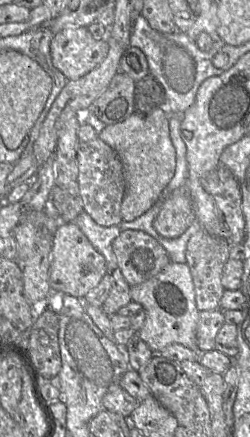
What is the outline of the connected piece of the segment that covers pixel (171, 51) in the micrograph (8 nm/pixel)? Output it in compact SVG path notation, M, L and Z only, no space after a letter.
M138 16L133 23L129 45L140 49L146 56L149 74L160 83L165 92L165 102L160 107L164 112L183 114L195 101L197 91L204 80L218 76L232 67L224 68L213 65L213 60L220 54L214 45L208 51L198 48L195 41L178 30L173 33L162 33L154 30L143 16Z

